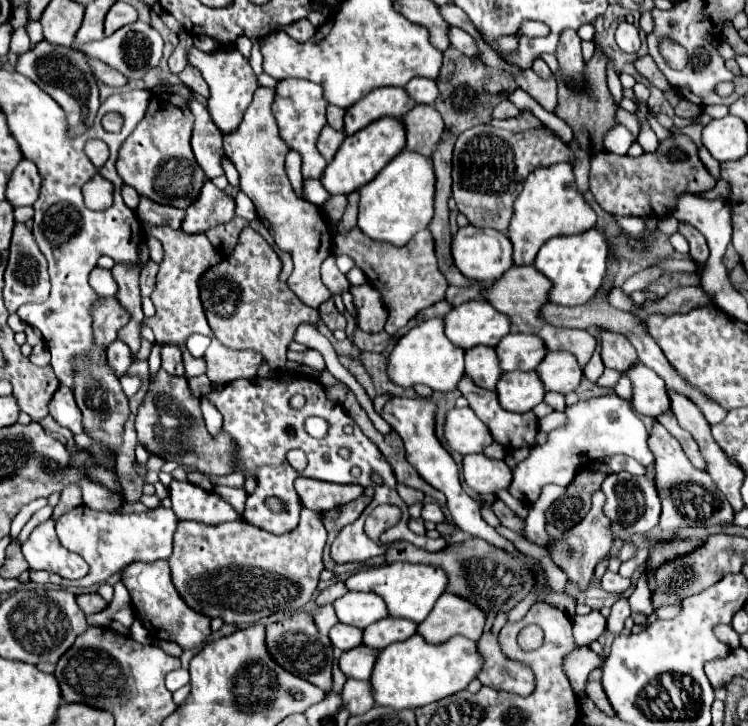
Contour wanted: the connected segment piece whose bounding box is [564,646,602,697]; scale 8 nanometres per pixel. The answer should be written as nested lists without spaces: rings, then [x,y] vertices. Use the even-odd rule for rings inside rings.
[[[576,646],[564,662],[566,676],[570,678],[570,684],[577,696],[584,697],[585,685],[590,674],[590,670],[602,666],[602,656],[590,650],[588,646]]]

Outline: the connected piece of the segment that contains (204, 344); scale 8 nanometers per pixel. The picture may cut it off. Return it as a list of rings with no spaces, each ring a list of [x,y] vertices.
[[[192,334],[190,338],[188,338],[188,342],[186,342],[186,350],[188,350],[194,358],[204,356],[204,352],[206,352],[208,346],[210,346],[210,338],[200,334]]]

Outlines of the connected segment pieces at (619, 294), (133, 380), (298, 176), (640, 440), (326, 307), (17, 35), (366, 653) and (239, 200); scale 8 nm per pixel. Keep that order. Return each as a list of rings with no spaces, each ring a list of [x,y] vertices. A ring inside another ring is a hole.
[[[618,286],[612,288],[612,292],[610,292],[610,306],[622,308],[622,310],[628,310],[628,312],[634,312],[636,310],[636,306],[632,304],[632,300]]]
[[[124,374],[122,378],[120,378],[120,382],[122,382],[122,390],[124,390],[124,394],[130,398],[132,394],[136,394],[138,392],[138,388],[140,388],[140,380],[136,378],[136,376],[128,376],[128,374]]]
[[[288,152],[288,154],[286,154],[285,170],[287,176],[296,195],[299,198],[304,199],[302,194],[303,176],[301,173],[301,165],[302,160],[300,160],[300,154],[298,154],[298,152]]]
[[[610,394],[610,396],[600,396],[584,402],[580,400],[578,404],[568,406],[564,412],[568,414],[568,424],[552,430],[544,446],[530,448],[530,456],[514,466],[512,484],[508,488],[514,498],[528,500],[532,504],[540,496],[542,486],[546,484],[568,486],[572,482],[572,476],[580,468],[612,454],[632,456],[642,466],[648,466],[654,462],[654,456],[646,446],[648,430],[642,424],[642,420],[634,414],[628,400],[622,400],[620,396]]]
[[[326,300],[320,308],[318,308],[318,312],[320,312],[320,318],[322,318],[322,322],[334,332],[334,330],[344,330],[346,328],[346,318],[336,310],[336,306],[334,306],[334,300]]]
[[[16,28],[12,34],[12,42],[10,42],[10,52],[14,54],[24,54],[28,48],[32,48],[30,38],[26,34],[26,28]]]
[[[356,646],[340,656],[340,670],[348,678],[356,680],[368,680],[376,662],[376,650],[368,646]]]
[[[241,190],[236,196],[236,216],[242,216],[246,220],[254,220],[256,218],[256,208],[254,208],[252,200]]]

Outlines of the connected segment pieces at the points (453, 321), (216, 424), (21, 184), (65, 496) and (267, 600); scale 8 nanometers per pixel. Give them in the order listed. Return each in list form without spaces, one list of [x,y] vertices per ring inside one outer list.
[[[470,300],[460,304],[458,308],[452,308],[444,316],[444,326],[446,326],[446,336],[452,344],[460,348],[472,348],[472,346],[496,346],[508,332],[510,332],[510,318],[502,312],[498,312],[490,302],[486,300]]]
[[[202,396],[200,398],[200,404],[202,404],[202,414],[204,414],[204,422],[206,422],[206,428],[212,436],[216,436],[220,430],[222,430],[222,414]]]
[[[22,160],[8,182],[6,188],[6,200],[18,208],[18,206],[32,206],[38,198],[38,190],[40,190],[42,178],[38,176],[38,169],[35,164],[29,160]]]
[[[69,484],[64,487],[61,492],[60,501],[53,509],[52,518],[57,520],[63,513],[67,513],[70,510],[80,506],[82,504],[81,490],[78,486]]]
[[[302,510],[300,524],[282,536],[270,534],[262,528],[238,518],[218,526],[208,526],[192,520],[180,520],[174,534],[174,550],[168,558],[172,570],[172,584],[182,600],[196,612],[208,618],[220,618],[224,624],[256,624],[258,620],[276,612],[296,612],[314,594],[320,578],[322,550],[326,544],[326,528],[318,518],[318,512]]]

